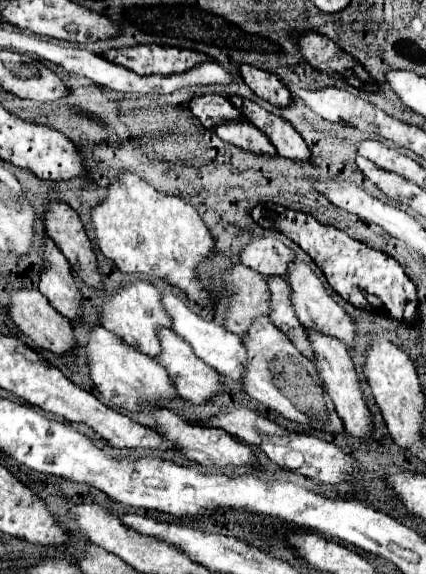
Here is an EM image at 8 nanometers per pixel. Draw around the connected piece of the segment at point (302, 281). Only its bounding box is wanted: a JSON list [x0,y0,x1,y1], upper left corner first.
[287,261,355,349]

